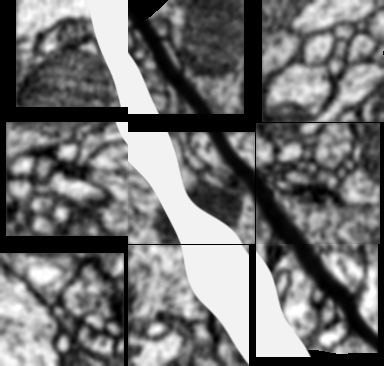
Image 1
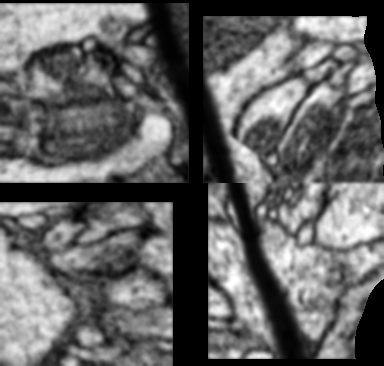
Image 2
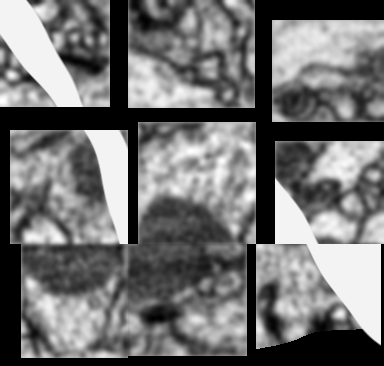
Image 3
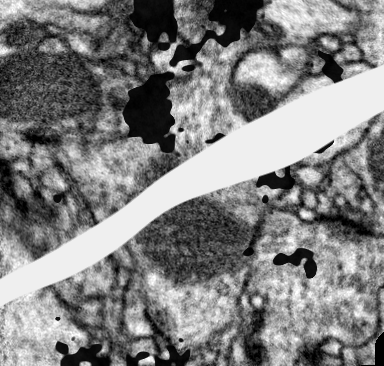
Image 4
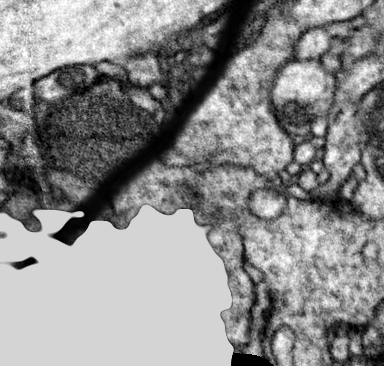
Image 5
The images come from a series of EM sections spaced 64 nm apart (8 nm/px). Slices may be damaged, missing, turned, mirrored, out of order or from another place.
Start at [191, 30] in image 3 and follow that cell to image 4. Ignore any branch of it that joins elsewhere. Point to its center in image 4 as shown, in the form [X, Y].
[67, 219]

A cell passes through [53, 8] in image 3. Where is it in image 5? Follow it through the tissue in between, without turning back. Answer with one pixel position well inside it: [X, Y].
[304, 154]

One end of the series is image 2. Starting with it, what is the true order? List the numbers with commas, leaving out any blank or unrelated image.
2, 5, 1, 4, 3

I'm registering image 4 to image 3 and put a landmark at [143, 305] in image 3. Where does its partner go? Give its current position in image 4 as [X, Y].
[23, 124]

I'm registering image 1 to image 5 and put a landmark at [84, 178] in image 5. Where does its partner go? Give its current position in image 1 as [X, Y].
[31, 128]

